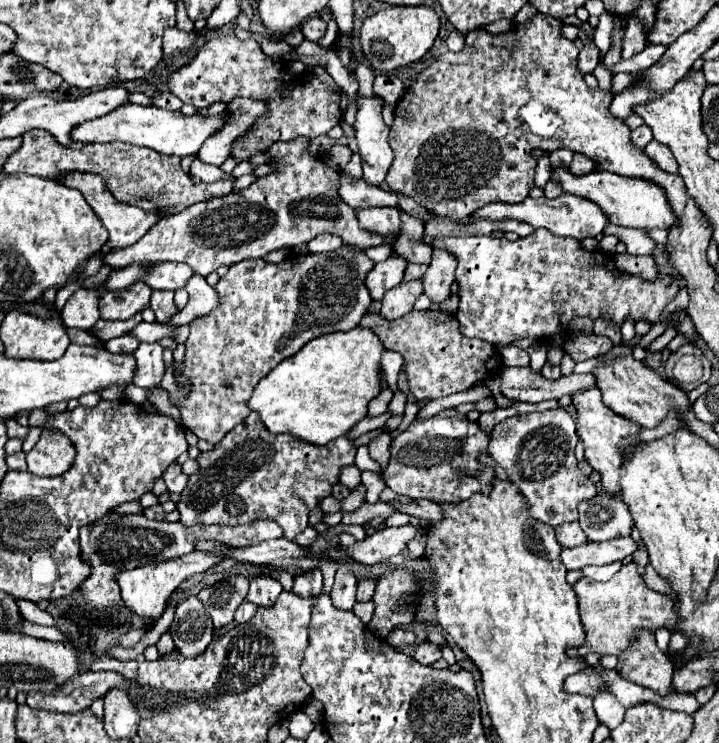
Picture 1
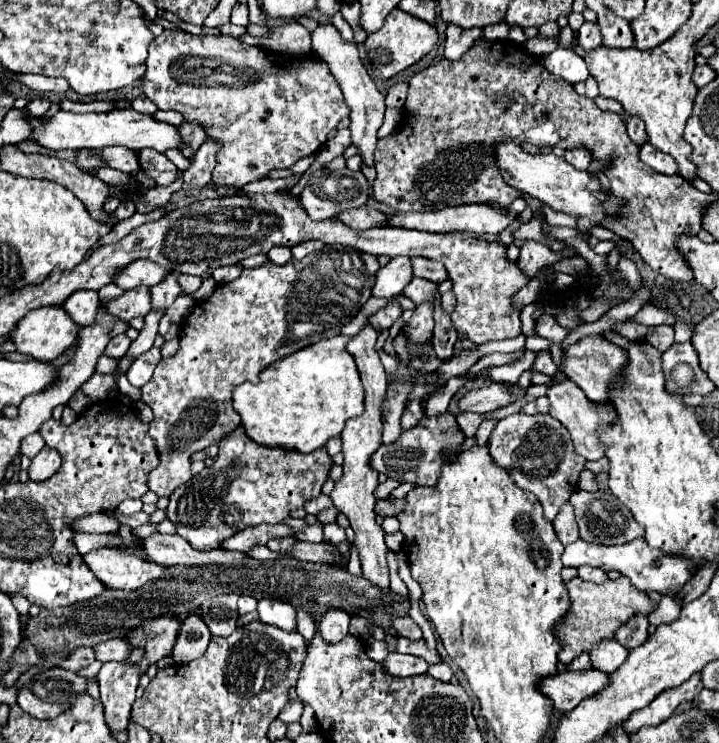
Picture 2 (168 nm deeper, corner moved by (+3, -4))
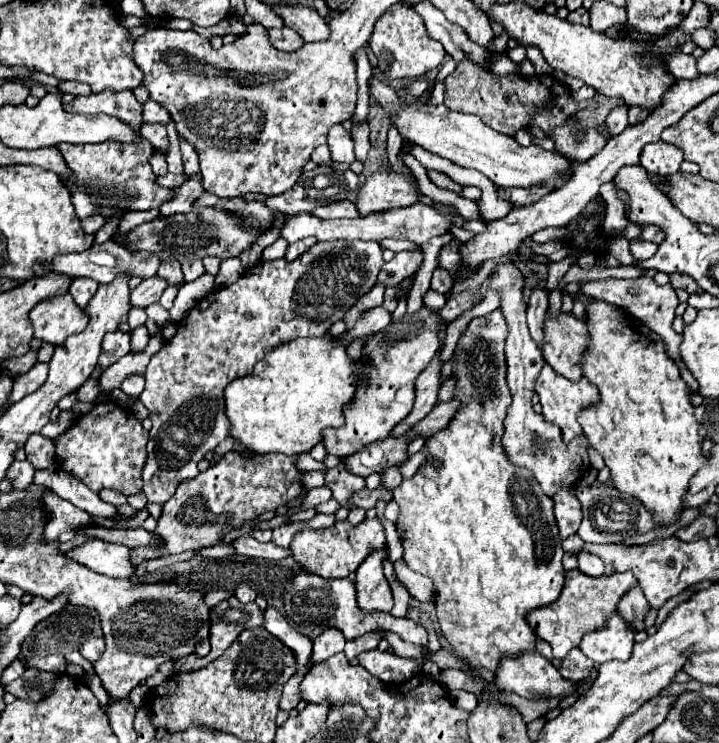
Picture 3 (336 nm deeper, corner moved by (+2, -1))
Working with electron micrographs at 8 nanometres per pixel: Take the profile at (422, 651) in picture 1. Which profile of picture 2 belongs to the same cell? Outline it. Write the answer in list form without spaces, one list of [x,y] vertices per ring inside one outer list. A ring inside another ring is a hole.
[[[391,652],[381,666],[385,668],[385,672],[389,672],[391,676],[417,676],[417,674],[425,674],[427,672],[427,662],[423,658],[417,656],[407,656],[407,654],[399,654],[399,652]]]

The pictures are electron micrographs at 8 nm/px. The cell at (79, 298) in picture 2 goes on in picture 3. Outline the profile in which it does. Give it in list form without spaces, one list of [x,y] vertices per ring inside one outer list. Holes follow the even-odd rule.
[[[78,277],[78,279],[74,279],[74,281],[70,283],[68,293],[72,295],[74,303],[76,303],[80,309],[84,309],[84,307],[88,305],[88,301],[94,297],[96,289],[98,289],[98,283],[96,283],[94,279],[88,279],[88,277]]]

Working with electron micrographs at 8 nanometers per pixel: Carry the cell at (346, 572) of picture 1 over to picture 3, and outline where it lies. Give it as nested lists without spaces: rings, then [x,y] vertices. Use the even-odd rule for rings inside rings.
[[[330,627],[330,629],[322,631],[314,639],[314,663],[324,661],[326,657],[332,657],[334,653],[344,651],[344,643],[346,643],[346,639],[344,639],[344,635],[342,635],[340,629]]]

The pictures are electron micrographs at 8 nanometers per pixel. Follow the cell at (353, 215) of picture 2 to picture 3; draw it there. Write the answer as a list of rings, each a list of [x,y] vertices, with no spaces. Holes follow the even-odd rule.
[[[344,199],[344,201],[334,201],[334,203],[330,203],[330,205],[318,207],[318,209],[314,211],[314,215],[316,215],[316,217],[320,217],[320,219],[340,219],[340,217],[360,217],[360,213],[358,213],[356,205],[354,205],[352,201],[348,201],[348,199]]]

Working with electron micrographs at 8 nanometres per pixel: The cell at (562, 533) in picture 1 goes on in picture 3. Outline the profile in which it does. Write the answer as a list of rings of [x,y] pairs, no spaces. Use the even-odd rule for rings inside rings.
[[[562,489],[552,499],[554,499],[554,515],[560,529],[560,537],[568,539],[578,531],[582,521],[580,501],[574,497],[572,489]]]

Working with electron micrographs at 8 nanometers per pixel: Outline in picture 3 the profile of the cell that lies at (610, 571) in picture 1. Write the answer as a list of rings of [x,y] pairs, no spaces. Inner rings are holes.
[[[580,553],[578,555],[578,569],[588,575],[588,577],[600,577],[604,573],[604,563],[600,557],[588,555],[588,553]]]

